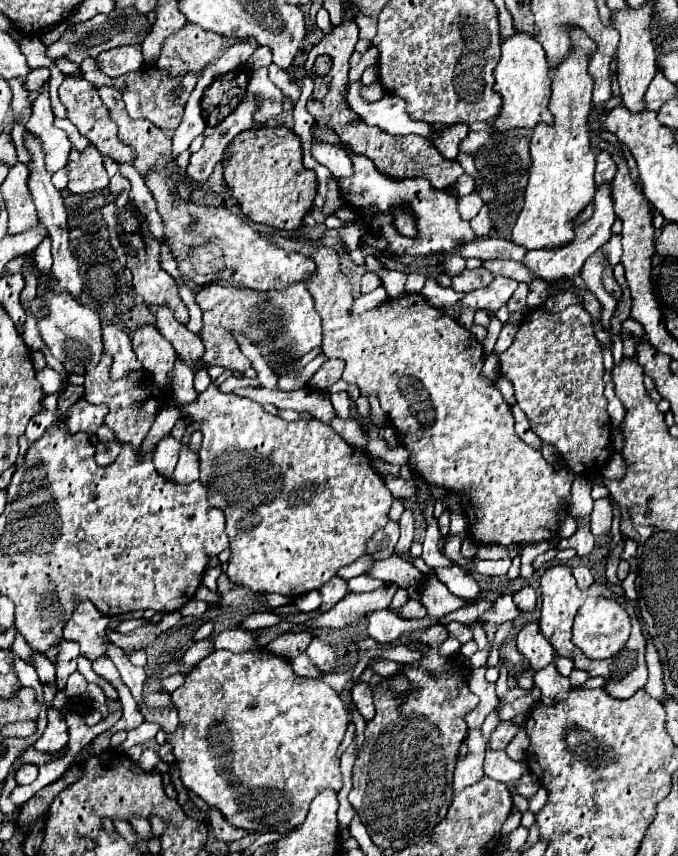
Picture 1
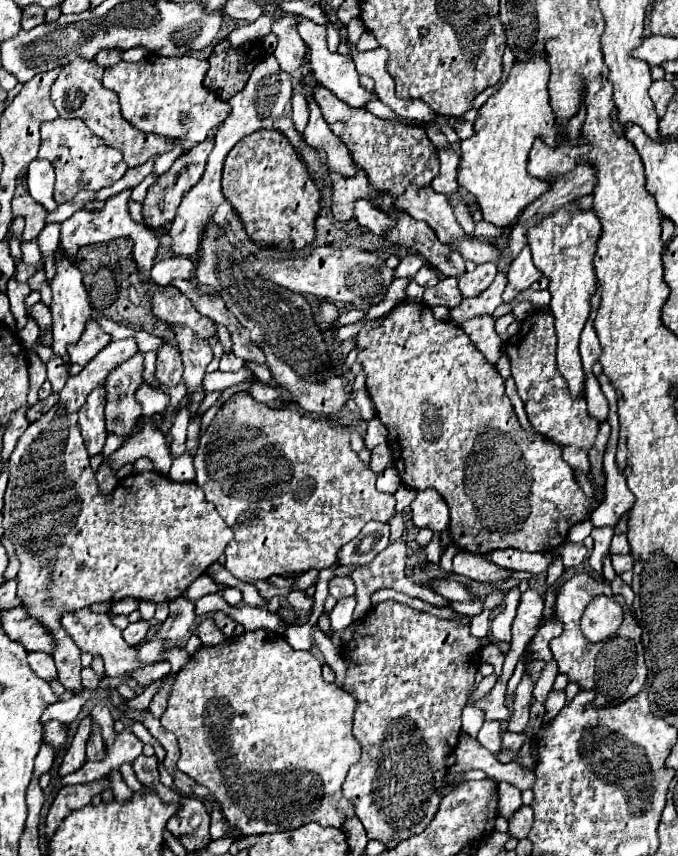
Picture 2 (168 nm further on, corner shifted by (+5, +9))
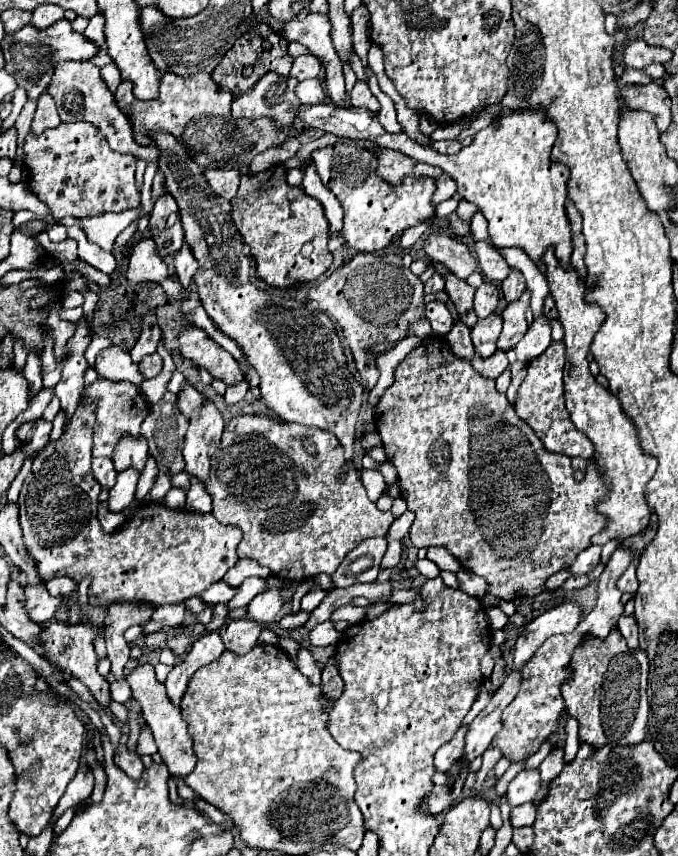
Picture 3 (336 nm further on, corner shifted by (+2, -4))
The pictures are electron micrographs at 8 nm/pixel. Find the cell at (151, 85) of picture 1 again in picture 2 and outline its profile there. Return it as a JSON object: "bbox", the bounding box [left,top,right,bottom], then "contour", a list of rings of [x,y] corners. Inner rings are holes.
{"bbox":[102,53,230,143],"contour":[[[150,53],[138,63],[122,61],[116,67],[106,69],[102,75],[102,85],[116,91],[124,119],[136,129],[162,137],[188,137],[190,141],[200,143],[206,139],[208,131],[218,127],[230,113],[230,105],[204,87],[202,81],[206,71],[208,61],[202,57],[160,57]]]}

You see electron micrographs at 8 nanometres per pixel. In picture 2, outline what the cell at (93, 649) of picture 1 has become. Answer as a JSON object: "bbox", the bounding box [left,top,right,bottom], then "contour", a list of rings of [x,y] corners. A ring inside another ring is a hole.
{"bbox":[60,609,170,685],"contour":[[[78,609],[74,613],[66,613],[60,623],[66,629],[66,633],[74,639],[74,643],[78,645],[78,649],[82,653],[98,655],[98,657],[104,659],[106,675],[114,675],[114,677],[130,675],[140,685],[148,685],[148,683],[152,683],[152,681],[170,673],[170,663],[168,661],[160,661],[160,663],[140,663],[140,661],[136,661],[136,649],[130,647],[122,639],[122,631],[112,625],[112,621],[106,613],[94,613],[92,609]]]}

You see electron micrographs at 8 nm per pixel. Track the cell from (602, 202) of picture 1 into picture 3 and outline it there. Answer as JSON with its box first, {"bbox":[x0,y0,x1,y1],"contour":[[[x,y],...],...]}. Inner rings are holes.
{"bbox":[497,290,531,350],"contour":[[[525,290],[523,298],[519,302],[511,302],[505,310],[503,310],[503,330],[501,330],[501,336],[497,340],[497,350],[511,350],[517,346],[517,342],[525,336],[527,332],[527,322],[525,322],[525,308],[529,306],[529,298],[531,298],[531,292]]]}

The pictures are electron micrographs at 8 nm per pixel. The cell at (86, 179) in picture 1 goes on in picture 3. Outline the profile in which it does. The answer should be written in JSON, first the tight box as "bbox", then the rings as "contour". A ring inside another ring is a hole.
{"bbox":[23,122,141,220],"contour":[[[61,122],[55,130],[45,130],[39,136],[29,132],[23,144],[23,152],[25,152],[25,168],[29,168],[29,190],[41,202],[47,204],[55,220],[63,220],[65,216],[85,218],[105,212],[123,212],[129,208],[139,208],[141,204],[141,194],[139,188],[135,186],[135,156],[111,150],[95,124]]]}

